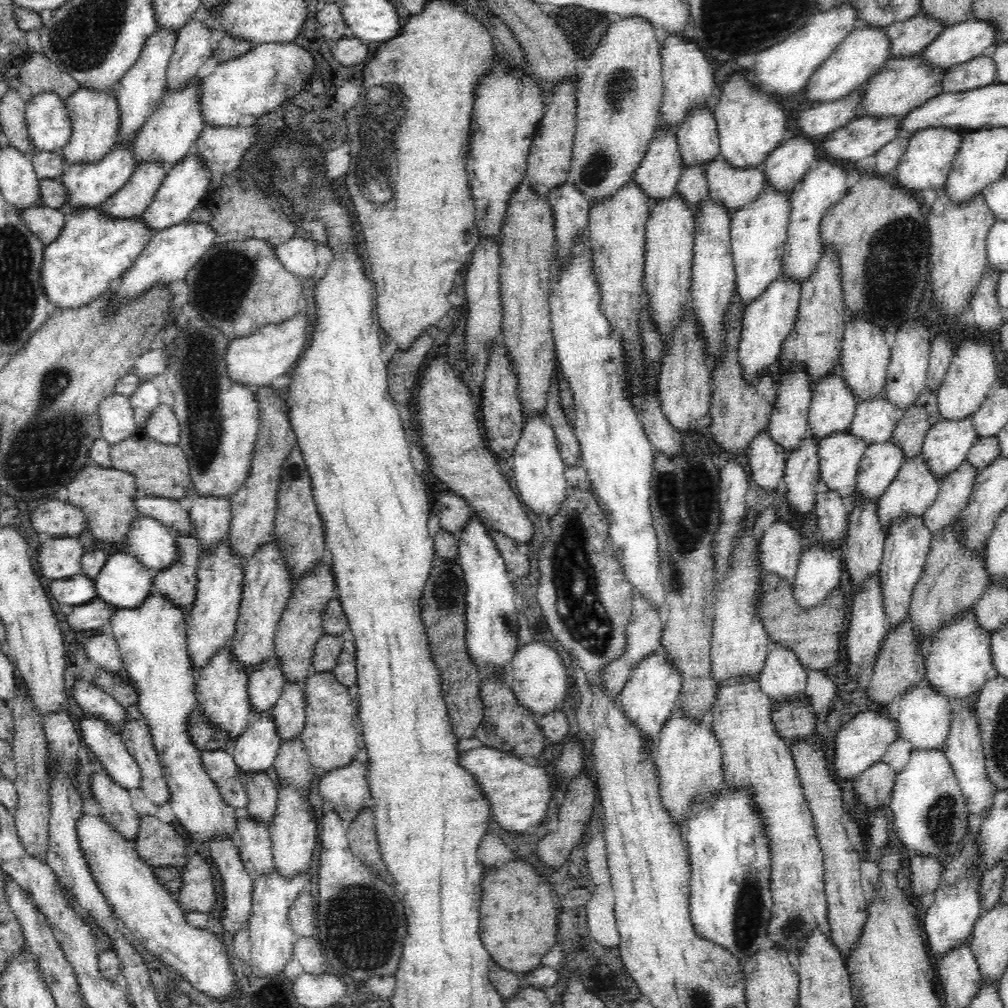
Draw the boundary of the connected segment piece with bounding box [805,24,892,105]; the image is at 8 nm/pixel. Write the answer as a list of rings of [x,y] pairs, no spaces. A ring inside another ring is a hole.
[[[860,24],[849,32],[838,48],[812,74],[806,86],[806,100],[811,104],[842,98],[858,85],[866,83],[892,57],[892,41],[886,25]]]

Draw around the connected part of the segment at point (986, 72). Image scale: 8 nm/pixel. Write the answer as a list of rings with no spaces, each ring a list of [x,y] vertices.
[[[987,53],[948,68],[942,80],[942,92],[964,92],[982,88],[996,83],[996,80],[998,80],[996,63],[990,53]]]

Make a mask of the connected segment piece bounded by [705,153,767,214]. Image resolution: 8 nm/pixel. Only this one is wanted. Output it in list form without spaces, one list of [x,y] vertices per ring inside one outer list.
[[[718,153],[705,165],[710,195],[718,197],[731,214],[742,204],[755,199],[767,183],[764,162],[751,167],[734,167]]]

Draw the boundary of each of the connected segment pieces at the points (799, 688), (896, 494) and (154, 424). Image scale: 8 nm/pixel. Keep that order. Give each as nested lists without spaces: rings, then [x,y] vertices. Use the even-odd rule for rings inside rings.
[[[772,641],[761,671],[758,674],[760,687],[771,700],[786,700],[804,696],[806,666],[800,661],[796,649],[782,641]]]
[[[922,454],[912,455],[911,457],[904,457],[898,469],[897,475],[892,479],[891,484],[884,490],[884,494],[878,498],[878,515],[882,521],[882,529],[884,534],[887,531],[889,522],[898,515],[905,515],[906,513],[918,513],[923,516],[923,512],[935,501],[941,488],[941,480],[926,463],[926,459]]]
[[[160,403],[140,432],[145,432],[162,444],[178,445],[180,442],[180,421],[178,421],[172,407]]]

